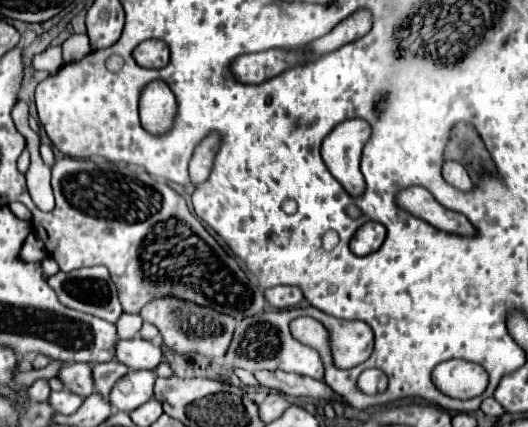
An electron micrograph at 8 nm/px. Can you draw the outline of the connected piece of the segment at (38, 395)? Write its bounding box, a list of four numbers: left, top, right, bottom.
[26,380,50,402]

